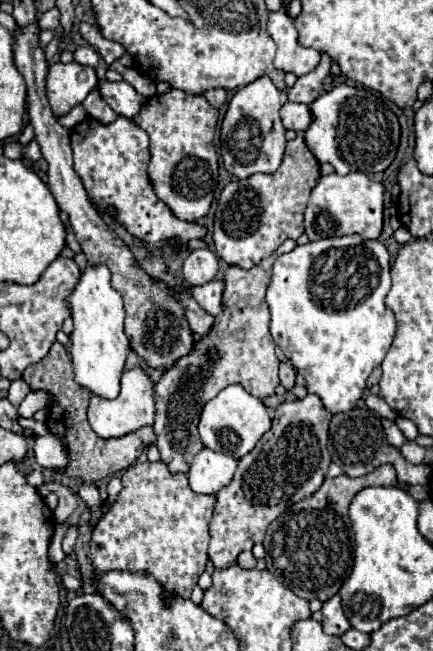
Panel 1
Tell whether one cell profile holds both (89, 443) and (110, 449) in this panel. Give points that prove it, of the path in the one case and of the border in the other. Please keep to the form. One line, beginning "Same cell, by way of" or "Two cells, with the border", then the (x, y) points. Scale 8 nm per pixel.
Same cell, by way of (91, 456), (107, 457)

